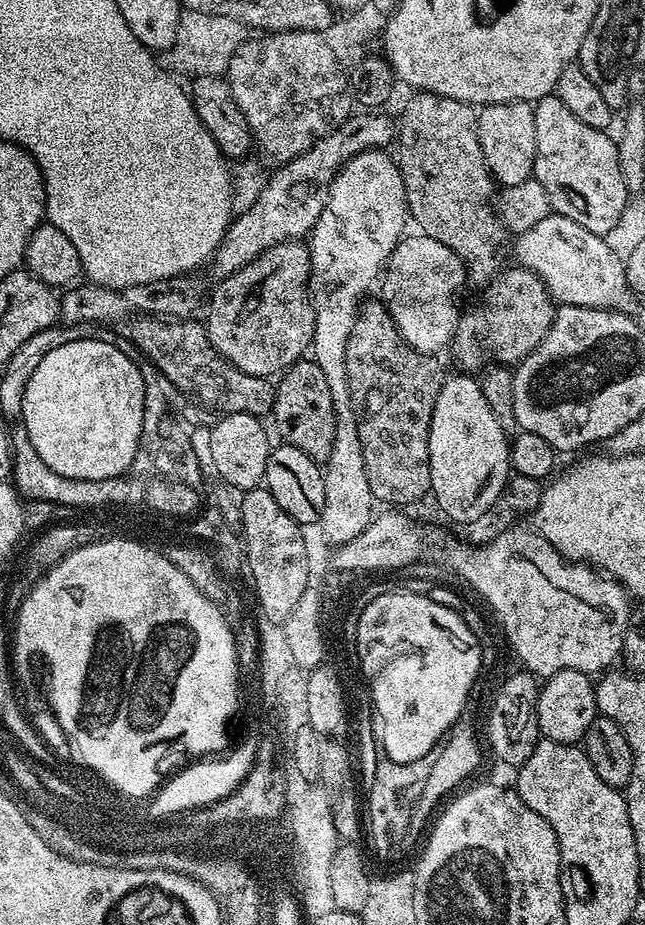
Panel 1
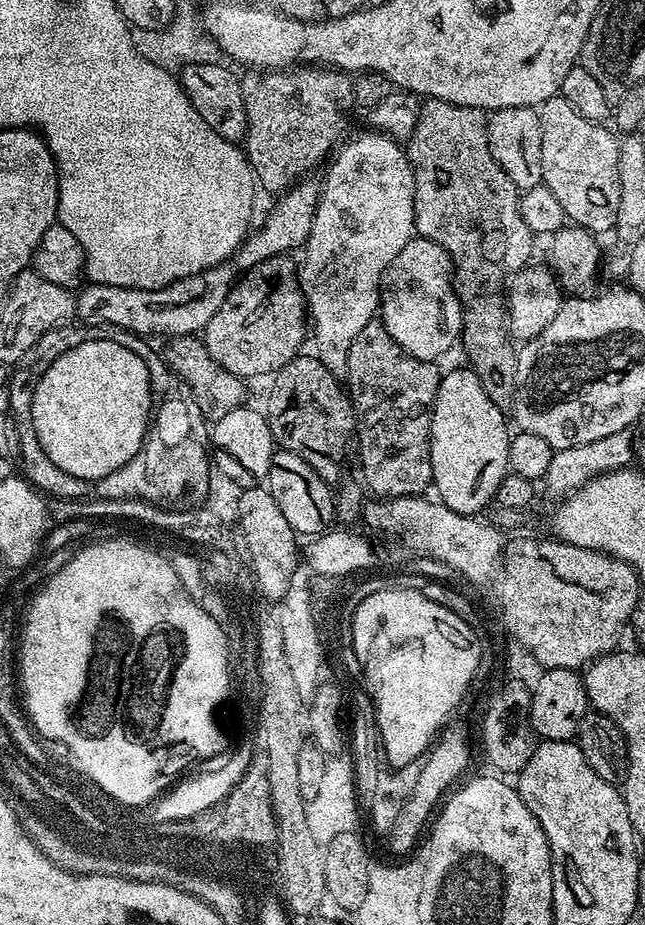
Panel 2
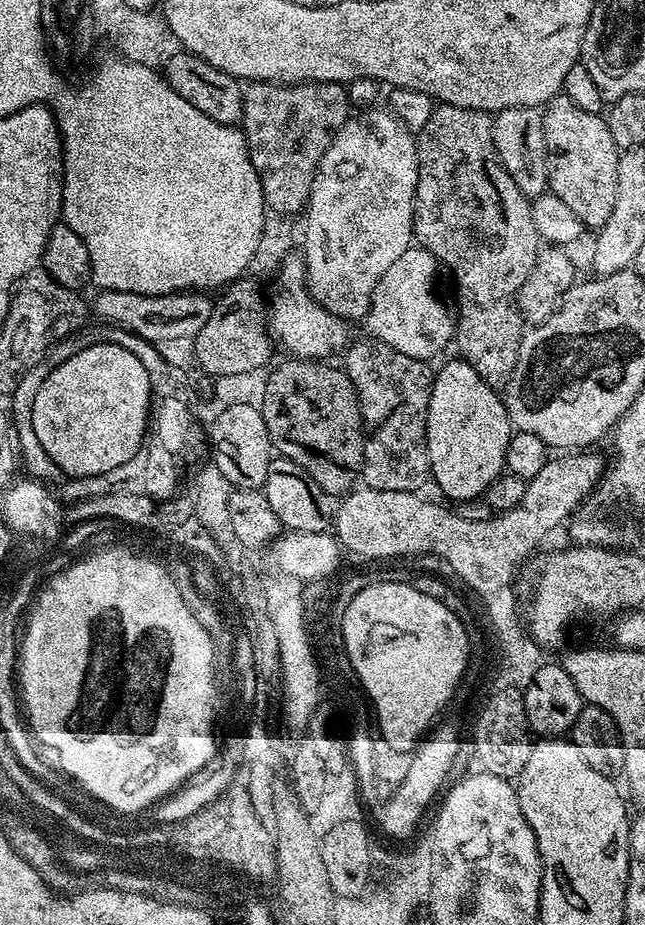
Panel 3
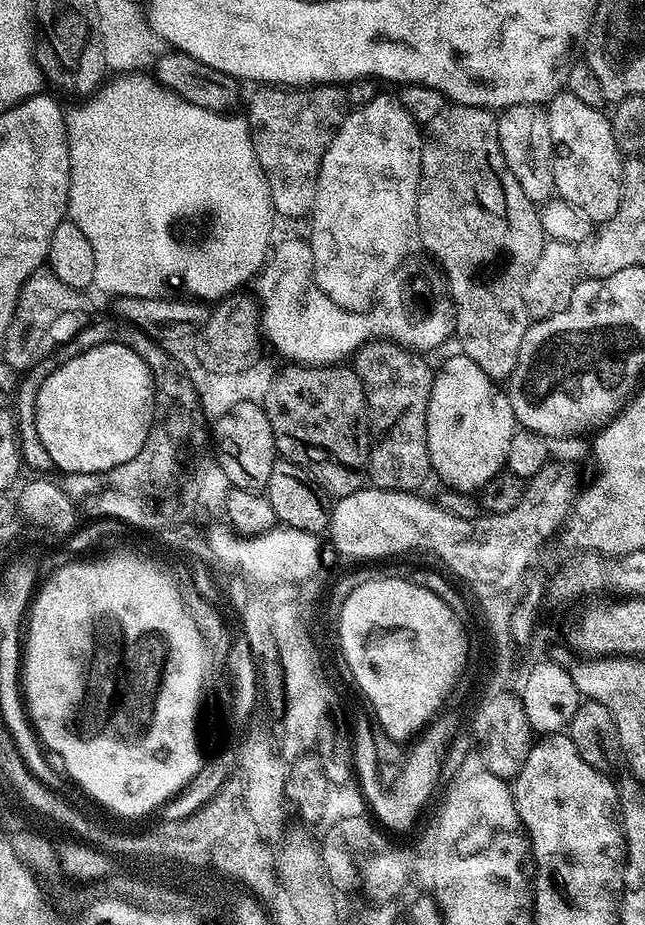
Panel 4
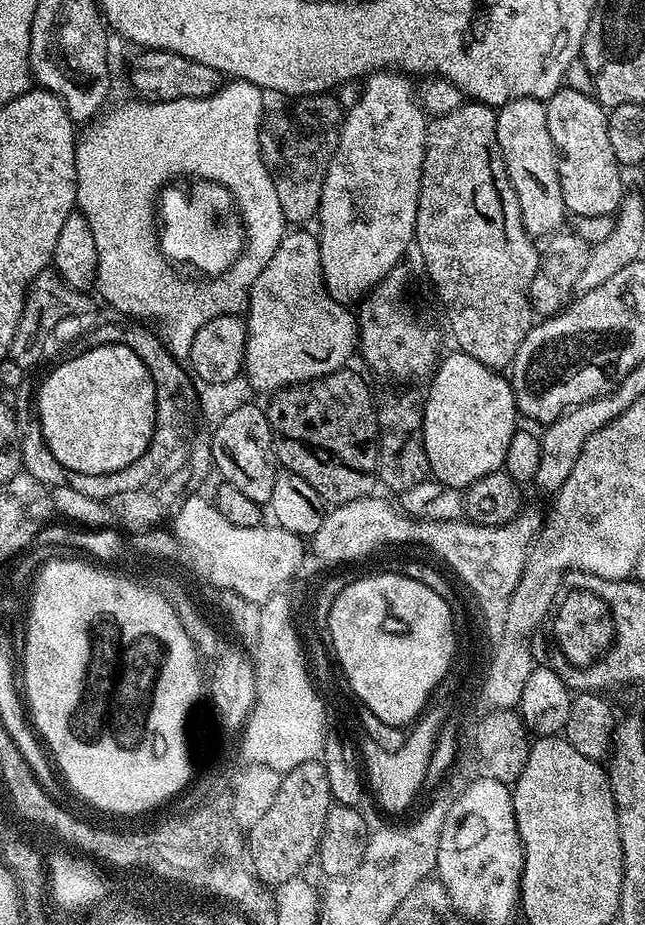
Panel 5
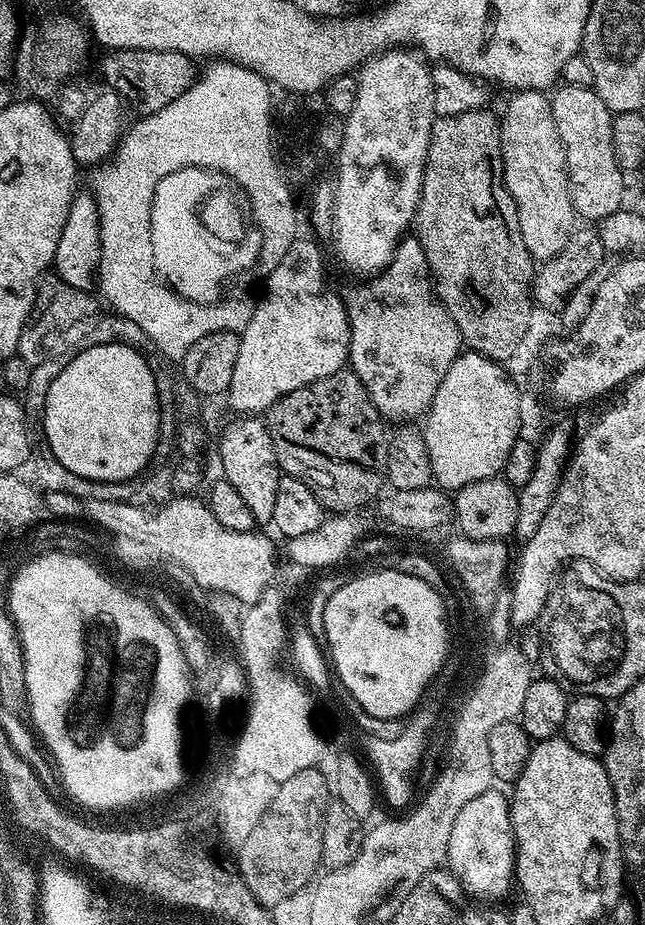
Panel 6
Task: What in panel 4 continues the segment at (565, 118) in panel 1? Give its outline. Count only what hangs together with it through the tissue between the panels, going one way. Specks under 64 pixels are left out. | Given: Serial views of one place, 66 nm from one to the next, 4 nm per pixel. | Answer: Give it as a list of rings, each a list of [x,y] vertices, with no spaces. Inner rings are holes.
[[[566,90],[560,91],[546,105],[552,131],[552,173],[555,195],[570,202],[597,225],[603,226],[614,218],[619,208],[620,180],[625,161],[614,142],[611,119],[603,111],[574,98]]]

